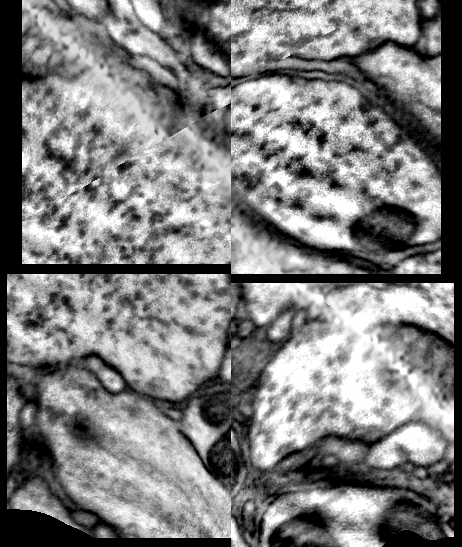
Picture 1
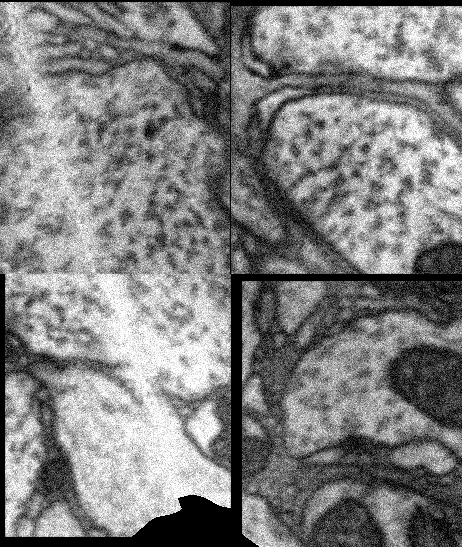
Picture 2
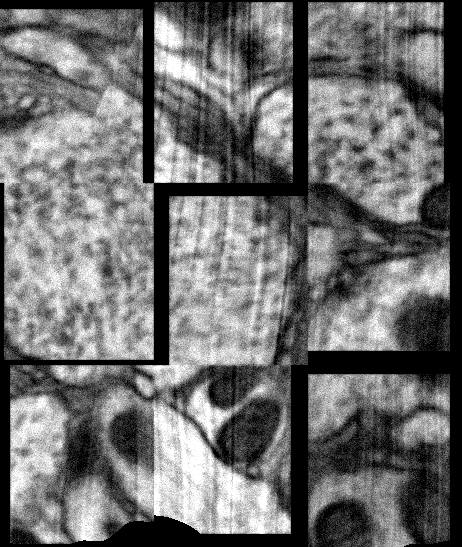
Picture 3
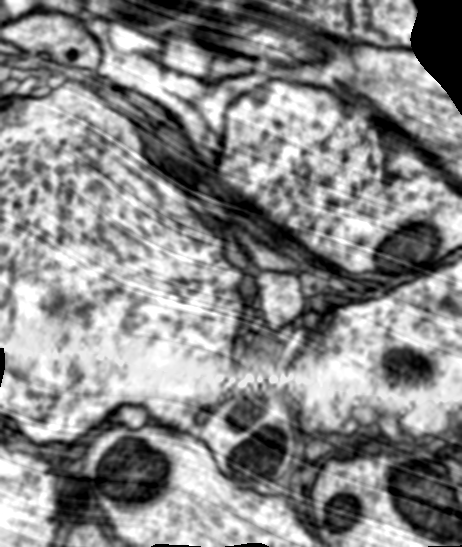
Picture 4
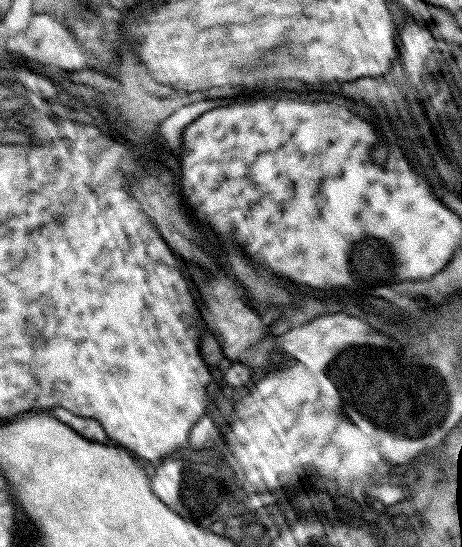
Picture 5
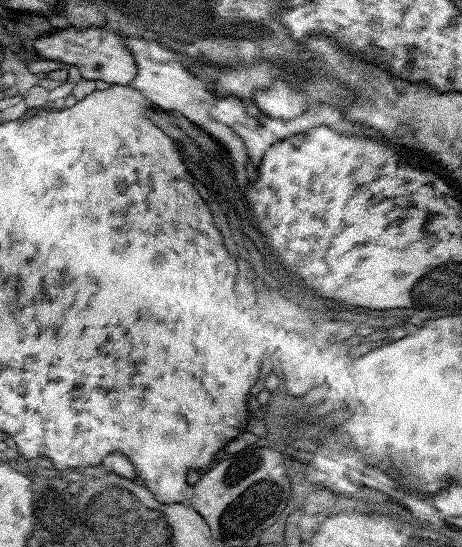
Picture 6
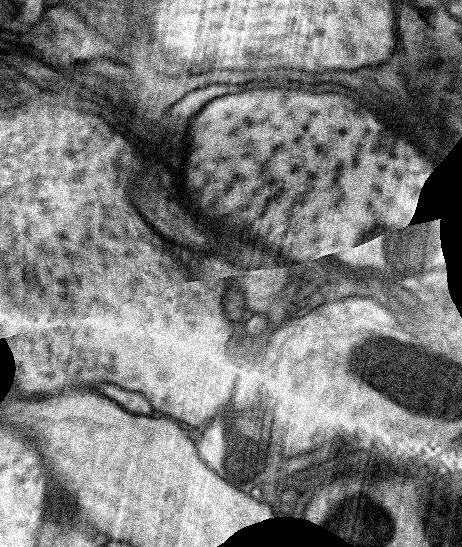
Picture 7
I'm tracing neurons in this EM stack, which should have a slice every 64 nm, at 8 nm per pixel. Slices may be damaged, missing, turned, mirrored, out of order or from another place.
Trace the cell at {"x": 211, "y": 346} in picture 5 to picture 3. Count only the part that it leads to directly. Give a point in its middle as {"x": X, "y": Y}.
{"x": 305, "y": 272}

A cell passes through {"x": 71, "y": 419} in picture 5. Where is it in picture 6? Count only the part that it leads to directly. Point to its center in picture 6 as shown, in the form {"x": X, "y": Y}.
{"x": 116, "y": 464}

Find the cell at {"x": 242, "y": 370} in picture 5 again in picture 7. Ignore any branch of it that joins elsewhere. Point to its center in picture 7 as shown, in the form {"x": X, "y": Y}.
{"x": 256, "y": 325}

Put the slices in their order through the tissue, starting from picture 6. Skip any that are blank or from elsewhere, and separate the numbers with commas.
6, 4, 3, 1, 2, 7, 5

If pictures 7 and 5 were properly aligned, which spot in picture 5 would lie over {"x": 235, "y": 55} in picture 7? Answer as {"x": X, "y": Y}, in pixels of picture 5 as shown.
{"x": 226, "y": 71}

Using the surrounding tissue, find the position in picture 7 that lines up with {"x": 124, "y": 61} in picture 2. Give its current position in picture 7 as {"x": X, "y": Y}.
{"x": 37, "y": 90}

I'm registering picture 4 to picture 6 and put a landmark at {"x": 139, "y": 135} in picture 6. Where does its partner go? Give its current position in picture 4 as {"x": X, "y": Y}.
{"x": 107, "y": 120}

